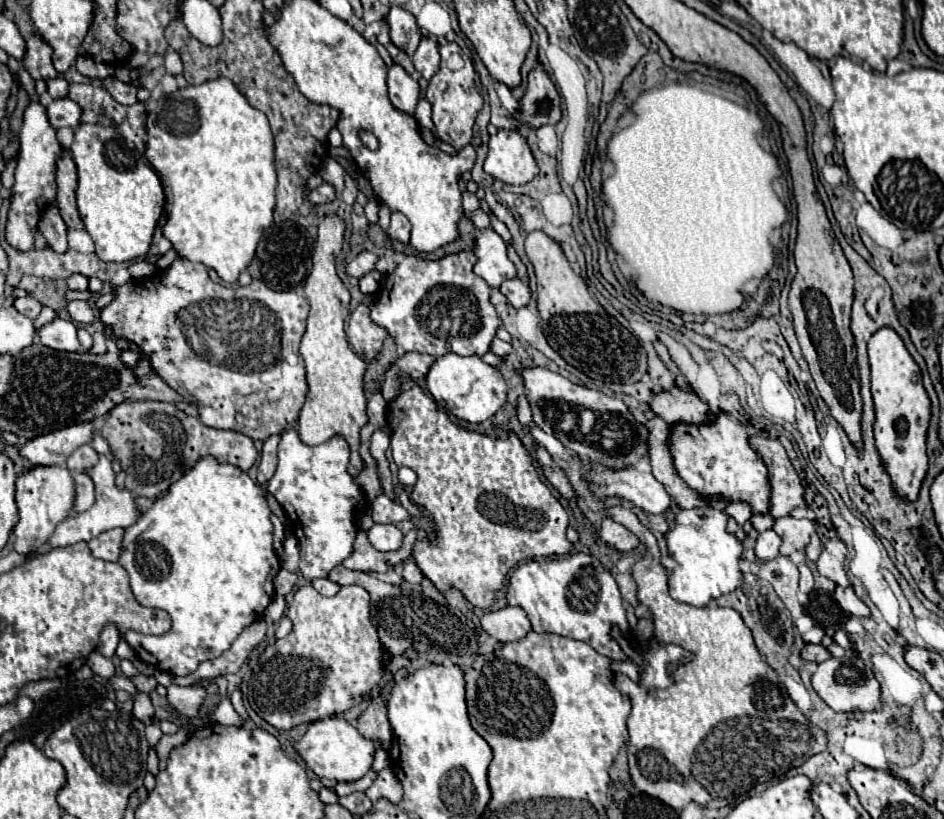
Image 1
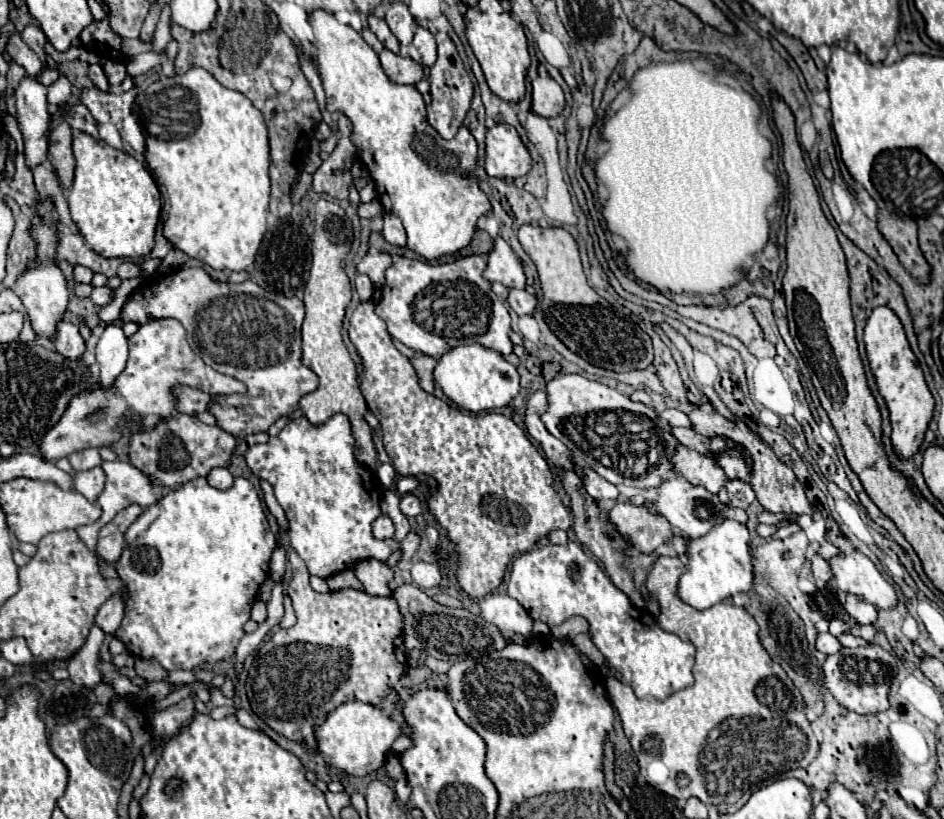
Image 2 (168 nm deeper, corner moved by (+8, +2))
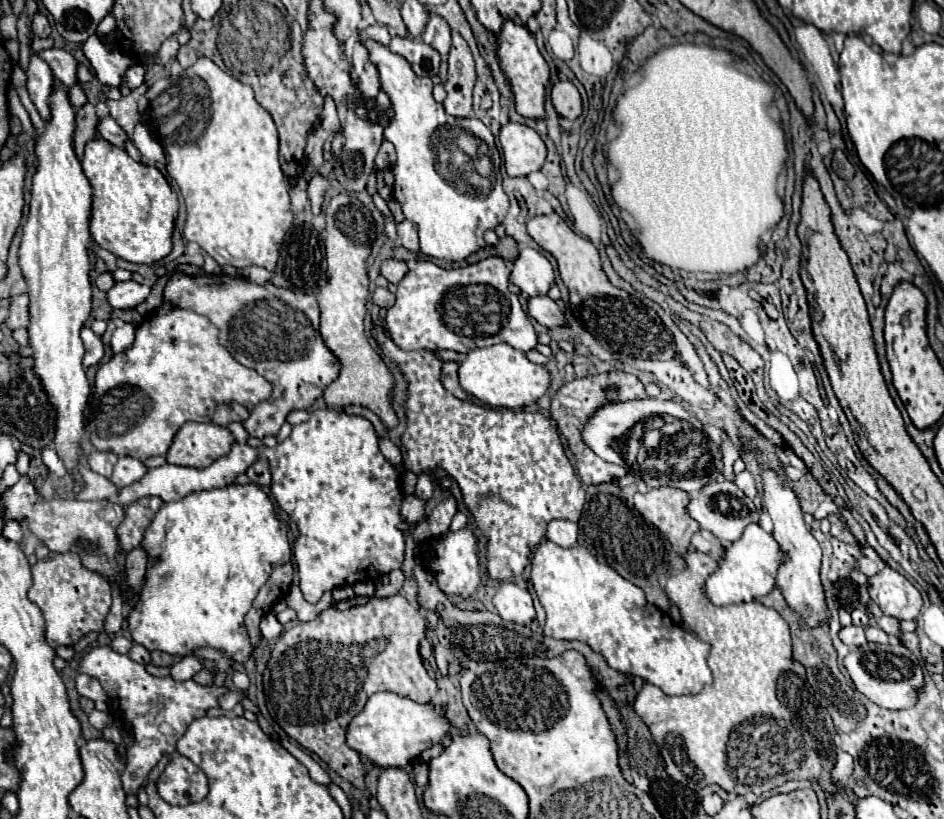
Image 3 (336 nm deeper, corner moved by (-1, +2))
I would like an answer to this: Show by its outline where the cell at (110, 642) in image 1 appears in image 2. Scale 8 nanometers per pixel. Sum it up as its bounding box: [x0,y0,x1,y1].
[96,596,124,636]

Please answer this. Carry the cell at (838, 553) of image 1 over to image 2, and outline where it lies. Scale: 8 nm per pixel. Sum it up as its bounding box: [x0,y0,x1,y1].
[828,552,896,608]

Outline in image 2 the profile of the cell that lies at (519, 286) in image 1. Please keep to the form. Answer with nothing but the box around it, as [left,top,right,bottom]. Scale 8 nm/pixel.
[506,288,536,316]

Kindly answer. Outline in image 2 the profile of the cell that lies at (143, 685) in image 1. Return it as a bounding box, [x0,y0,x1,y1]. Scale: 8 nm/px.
[136,660,166,682]

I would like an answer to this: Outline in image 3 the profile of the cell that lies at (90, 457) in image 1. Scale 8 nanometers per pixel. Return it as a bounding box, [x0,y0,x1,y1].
[89,450,119,478]

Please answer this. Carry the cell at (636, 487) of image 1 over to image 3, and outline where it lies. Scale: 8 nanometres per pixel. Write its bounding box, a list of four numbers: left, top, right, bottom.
[687,480,761,544]

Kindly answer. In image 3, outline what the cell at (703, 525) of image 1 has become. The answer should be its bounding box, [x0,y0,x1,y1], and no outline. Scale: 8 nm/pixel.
[707,524,785,606]

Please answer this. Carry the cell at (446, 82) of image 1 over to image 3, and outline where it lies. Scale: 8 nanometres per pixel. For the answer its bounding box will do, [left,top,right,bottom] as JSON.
[443,32,475,116]

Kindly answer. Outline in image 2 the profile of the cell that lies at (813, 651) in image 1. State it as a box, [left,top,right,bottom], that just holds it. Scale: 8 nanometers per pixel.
[816,634,842,654]

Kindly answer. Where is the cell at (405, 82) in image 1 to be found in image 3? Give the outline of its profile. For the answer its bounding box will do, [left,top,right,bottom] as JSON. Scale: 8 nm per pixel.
[389,36,441,78]

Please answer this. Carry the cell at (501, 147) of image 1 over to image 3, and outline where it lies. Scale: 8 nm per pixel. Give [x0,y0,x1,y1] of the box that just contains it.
[499,122,547,176]

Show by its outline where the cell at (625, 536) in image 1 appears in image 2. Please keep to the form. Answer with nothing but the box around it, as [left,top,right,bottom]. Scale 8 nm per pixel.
[610,502,672,554]

